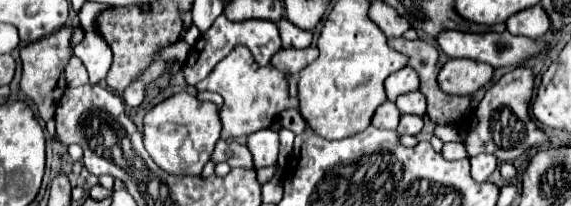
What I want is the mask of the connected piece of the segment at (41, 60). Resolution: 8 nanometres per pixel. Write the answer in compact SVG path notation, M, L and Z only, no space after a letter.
M62 27L58 33L54 35L48 35L46 39L38 39L34 43L28 43L20 49L20 59L22 59L22 79L20 79L20 89L26 97L30 97L38 111L40 111L40 117L44 121L50 121L54 119L54 113L56 113L56 105L58 101L62 99L64 93L58 93L58 83L64 75L64 67L72 55L70 51L70 37L72 37L72 29L68 27Z

